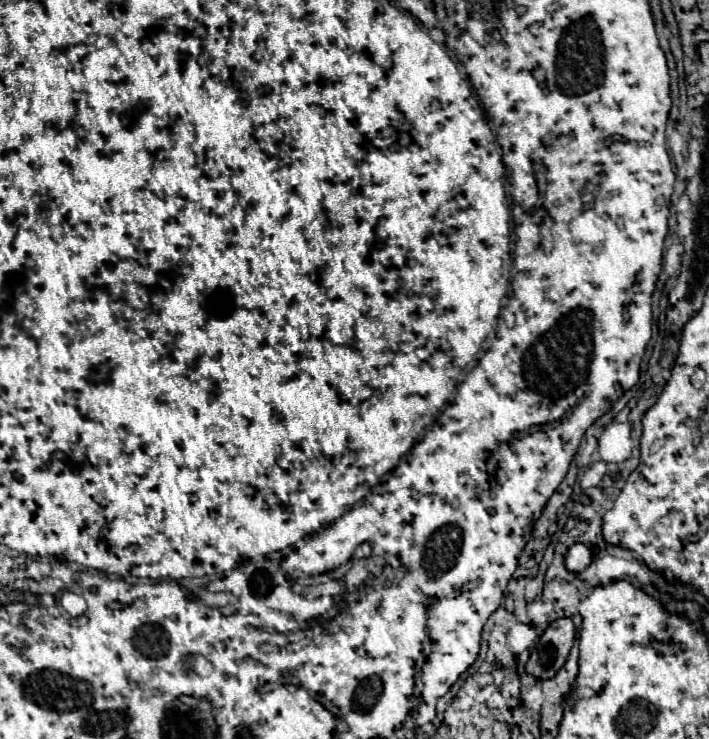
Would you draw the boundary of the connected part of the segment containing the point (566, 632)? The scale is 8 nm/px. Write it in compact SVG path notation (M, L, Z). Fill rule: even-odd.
M570 617L552 621L530 653L526 671L536 679L550 679L564 665L576 637L576 627Z

